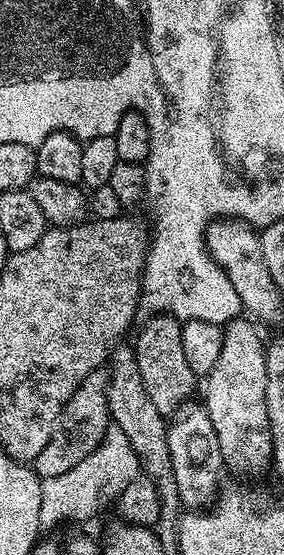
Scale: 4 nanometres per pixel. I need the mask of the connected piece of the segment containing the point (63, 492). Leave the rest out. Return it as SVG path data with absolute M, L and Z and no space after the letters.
M112 422L106 428L101 445L84 458L84 462L72 466L67 473L58 477L41 479L41 506L44 510L48 510L48 516L50 512L54 520L69 516L72 520L84 522L97 514L103 496L108 498L112 495L112 498L118 491L129 487L140 473L139 460L128 438L125 437L124 430Z

